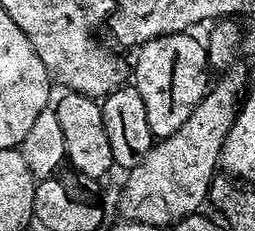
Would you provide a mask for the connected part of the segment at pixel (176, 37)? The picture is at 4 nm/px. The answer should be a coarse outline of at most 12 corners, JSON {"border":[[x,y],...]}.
{"border":[[167,34],[135,51],[134,85],[153,139],[204,99],[205,43]]}

